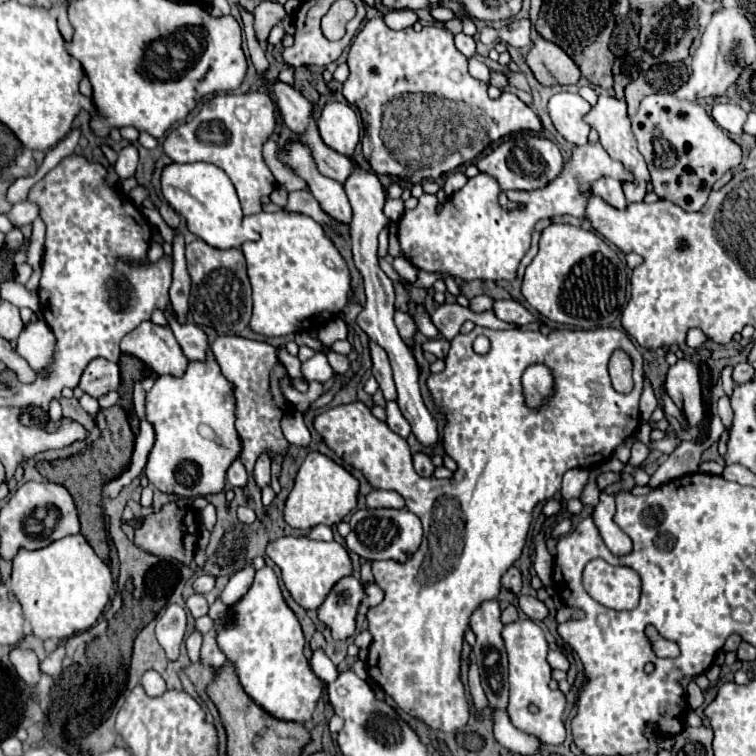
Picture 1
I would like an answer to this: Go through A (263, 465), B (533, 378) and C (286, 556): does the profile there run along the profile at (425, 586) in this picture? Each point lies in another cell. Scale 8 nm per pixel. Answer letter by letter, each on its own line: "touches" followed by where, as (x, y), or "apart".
A: apart
B: touches (522, 386)
C: apart

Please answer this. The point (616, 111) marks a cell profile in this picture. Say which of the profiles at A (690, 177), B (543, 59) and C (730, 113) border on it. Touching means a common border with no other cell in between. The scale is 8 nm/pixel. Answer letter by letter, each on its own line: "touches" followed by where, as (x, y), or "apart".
A: touches (639, 150)
B: apart
C: apart

